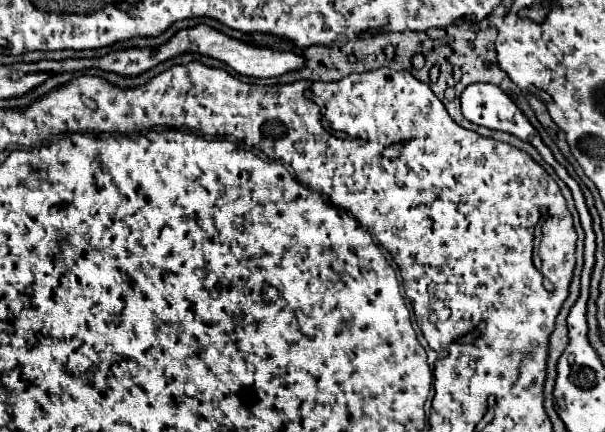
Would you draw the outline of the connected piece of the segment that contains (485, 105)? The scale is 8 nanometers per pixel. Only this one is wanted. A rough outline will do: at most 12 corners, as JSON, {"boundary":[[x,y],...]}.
{"boundary":[[495,85],[461,93],[467,121],[519,137],[541,153],[571,189],[577,213],[589,213],[579,185],[555,161],[537,129]]}

